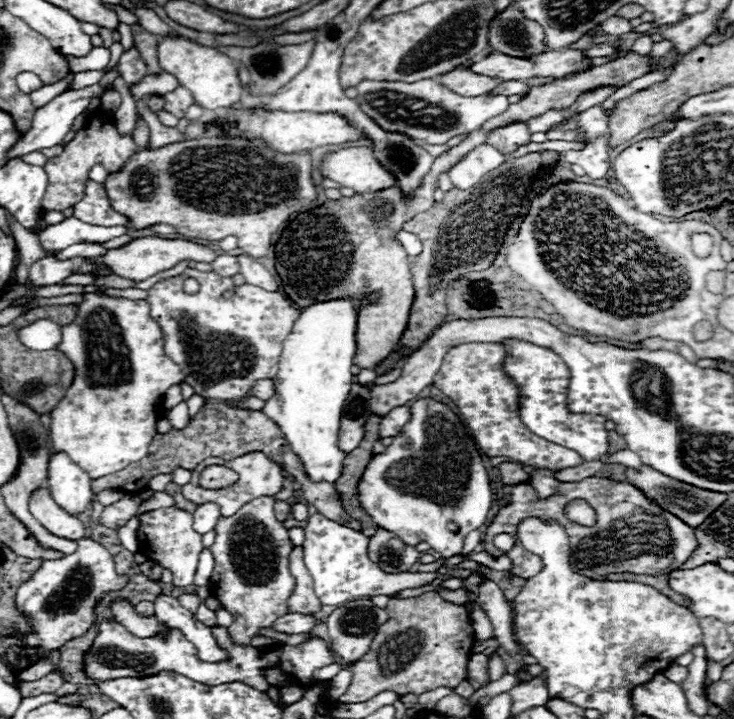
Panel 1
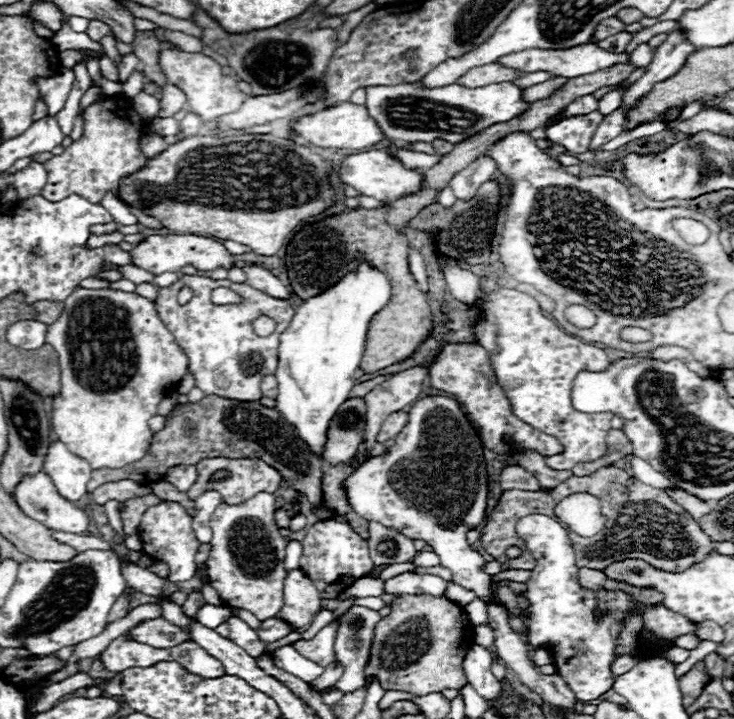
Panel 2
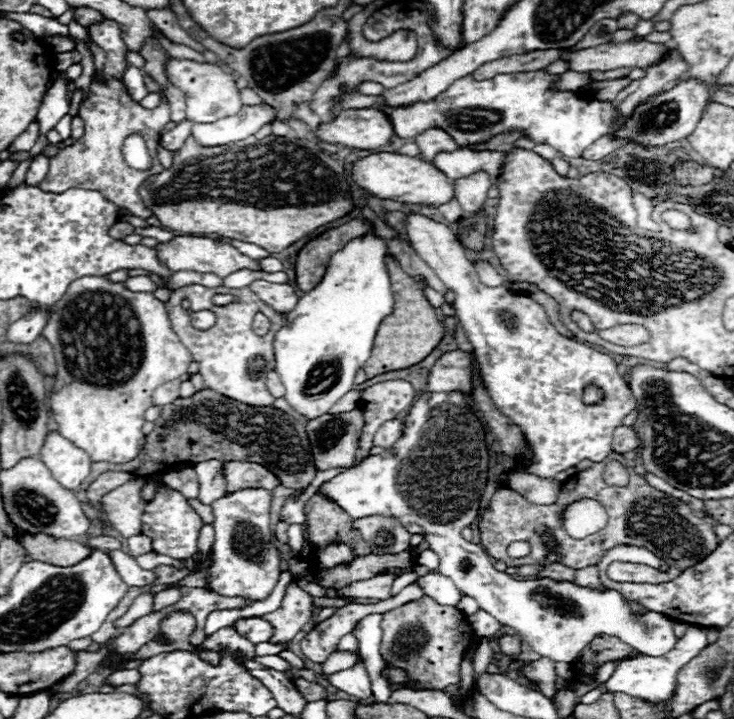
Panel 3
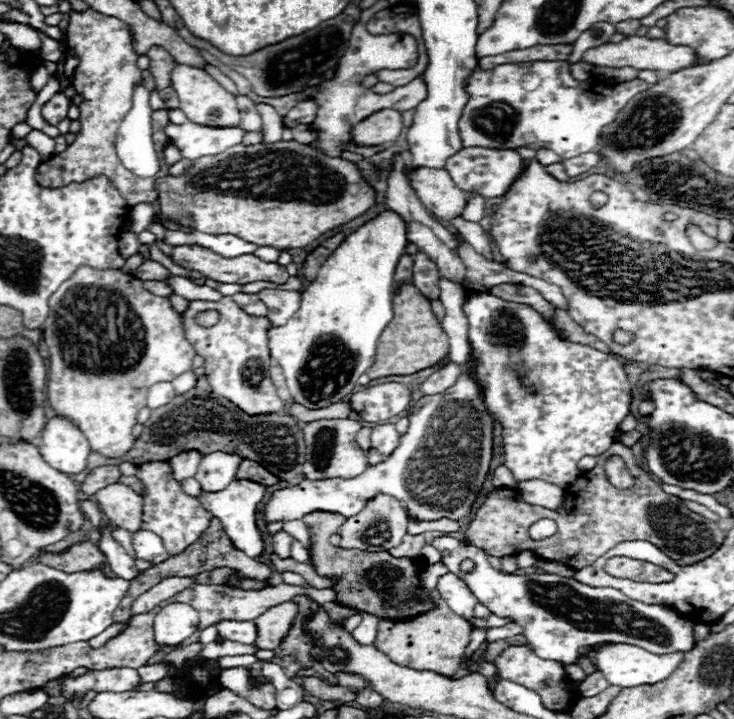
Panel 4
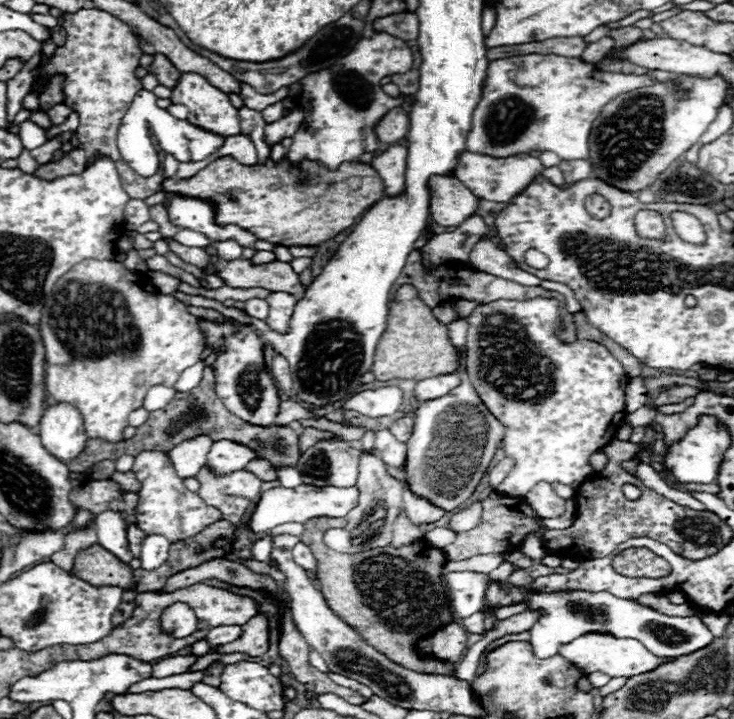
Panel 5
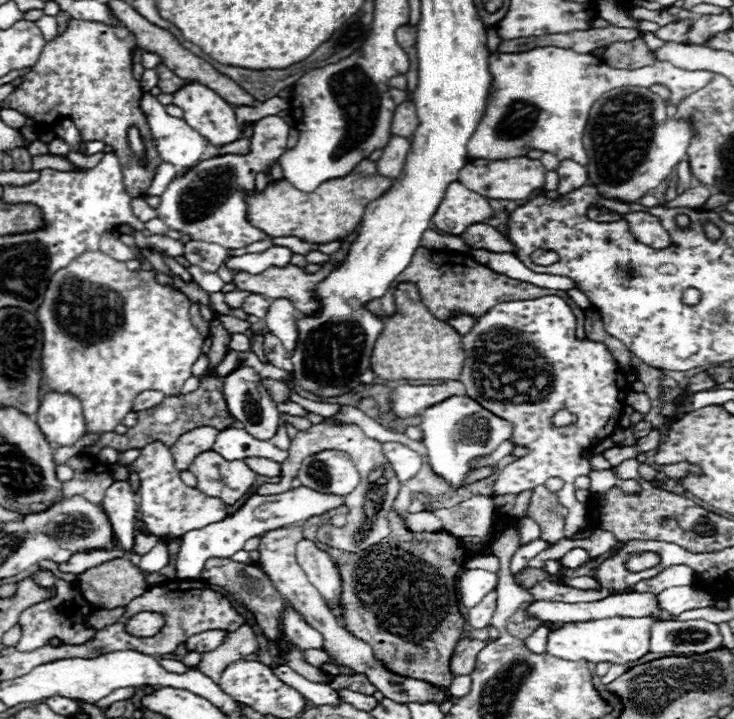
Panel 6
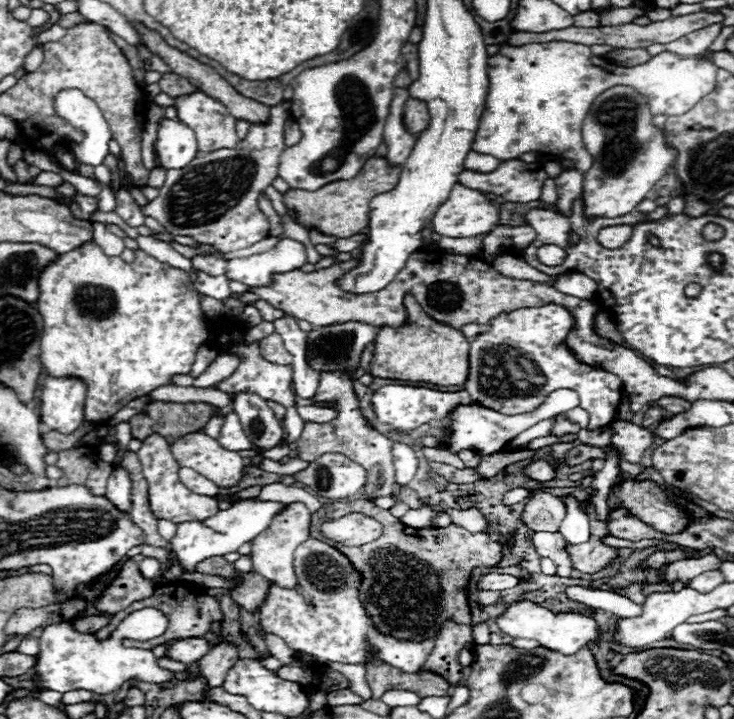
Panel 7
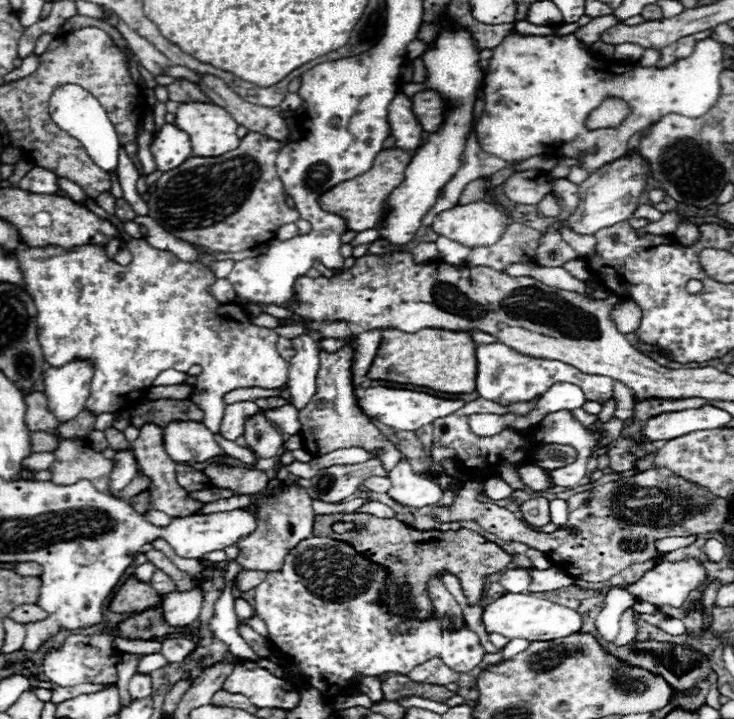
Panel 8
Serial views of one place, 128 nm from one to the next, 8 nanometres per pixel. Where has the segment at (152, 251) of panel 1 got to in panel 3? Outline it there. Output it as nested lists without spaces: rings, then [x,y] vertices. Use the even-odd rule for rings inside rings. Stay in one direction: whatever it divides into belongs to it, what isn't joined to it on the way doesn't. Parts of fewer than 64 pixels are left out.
[[[176,236],[168,244],[158,244],[156,246],[158,260],[168,266],[172,272],[178,270],[190,270],[190,272],[200,272],[200,274],[218,274],[220,278],[226,278],[232,272],[238,272],[242,268],[248,270],[260,270],[260,264],[244,254],[240,254],[234,246],[230,244],[218,244],[212,238],[200,238],[200,236]]]

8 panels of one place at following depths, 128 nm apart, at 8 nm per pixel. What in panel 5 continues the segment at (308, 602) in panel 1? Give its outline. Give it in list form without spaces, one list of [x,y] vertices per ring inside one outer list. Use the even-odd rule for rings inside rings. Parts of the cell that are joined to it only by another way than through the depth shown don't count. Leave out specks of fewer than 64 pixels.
[[[254,616],[248,624],[242,626],[242,634],[236,642],[228,646],[218,646],[216,652],[220,654],[248,654],[248,656],[262,656],[268,650],[268,626],[264,616]]]

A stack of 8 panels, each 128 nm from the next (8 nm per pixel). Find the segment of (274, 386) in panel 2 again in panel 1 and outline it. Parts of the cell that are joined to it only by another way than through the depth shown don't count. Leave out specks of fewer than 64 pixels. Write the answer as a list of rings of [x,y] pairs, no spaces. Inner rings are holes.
[[[260,380],[256,382],[254,390],[252,390],[252,396],[260,398],[260,400],[268,400],[274,396],[274,382],[272,380]]]

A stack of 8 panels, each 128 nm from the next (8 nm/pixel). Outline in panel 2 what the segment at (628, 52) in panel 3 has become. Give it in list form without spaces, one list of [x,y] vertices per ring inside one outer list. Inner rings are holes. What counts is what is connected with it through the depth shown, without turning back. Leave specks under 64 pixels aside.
[[[584,44],[584,46],[574,46],[568,50],[540,50],[540,48],[532,48],[532,50],[522,50],[516,54],[508,54],[504,58],[498,60],[500,64],[508,66],[508,68],[516,68],[516,70],[524,70],[524,72],[538,72],[538,70],[546,70],[554,76],[566,76],[566,78],[576,78],[576,76],[584,76],[584,74],[592,74],[616,64],[624,64],[630,62],[630,56],[626,52],[614,54],[608,50],[602,50],[598,44]]]

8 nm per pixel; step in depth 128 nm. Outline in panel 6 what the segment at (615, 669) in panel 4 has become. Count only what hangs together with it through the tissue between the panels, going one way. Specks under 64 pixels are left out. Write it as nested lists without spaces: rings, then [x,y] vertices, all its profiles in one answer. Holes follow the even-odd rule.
[[[604,618],[588,622],[568,622],[556,630],[550,630],[546,652],[564,660],[588,660],[588,662],[612,662],[632,666],[650,648],[650,626],[658,618]]]

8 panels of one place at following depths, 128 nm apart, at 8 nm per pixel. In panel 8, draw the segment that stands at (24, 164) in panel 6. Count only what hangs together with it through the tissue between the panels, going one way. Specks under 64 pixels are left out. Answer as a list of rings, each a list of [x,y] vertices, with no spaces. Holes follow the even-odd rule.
[[[34,166],[20,182],[18,182],[20,190],[28,190],[28,192],[36,192],[36,194],[56,194],[58,188],[58,176],[54,172],[48,172],[46,168]]]

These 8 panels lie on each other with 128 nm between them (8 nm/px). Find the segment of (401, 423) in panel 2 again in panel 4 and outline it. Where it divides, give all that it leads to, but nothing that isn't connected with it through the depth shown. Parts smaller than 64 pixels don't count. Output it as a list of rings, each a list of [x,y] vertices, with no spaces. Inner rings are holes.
[[[380,424],[380,426],[372,428],[370,442],[372,442],[372,448],[376,448],[382,456],[388,458],[400,444],[400,436],[398,436],[394,424]]]

